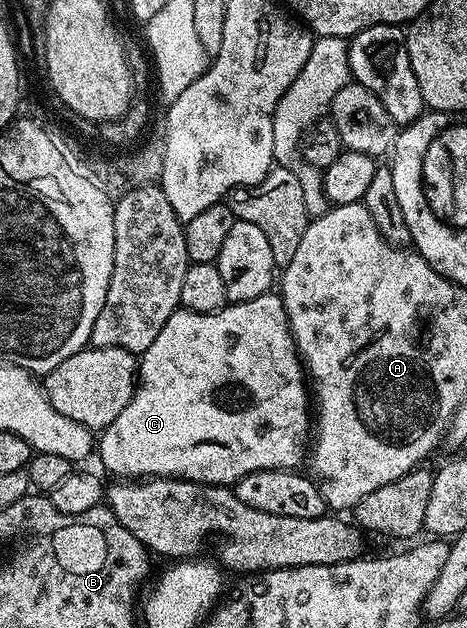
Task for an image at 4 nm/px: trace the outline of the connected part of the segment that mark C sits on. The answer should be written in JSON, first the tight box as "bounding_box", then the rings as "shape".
{"bounding_box":[97,292,313,486],"shape":[[[268,292],[248,302],[228,304],[215,314],[198,314],[192,310],[178,309],[165,320],[165,328],[157,332],[157,340],[149,344],[137,362],[137,385],[129,404],[121,416],[113,420],[97,438],[97,458],[116,479],[142,480],[145,478],[184,478],[190,482],[204,482],[214,486],[227,486],[244,478],[249,472],[258,470],[295,470],[298,462],[305,458],[309,446],[309,431],[313,426],[313,410],[309,405],[309,378],[303,369],[303,359],[289,328],[283,300],[278,293]]]}

